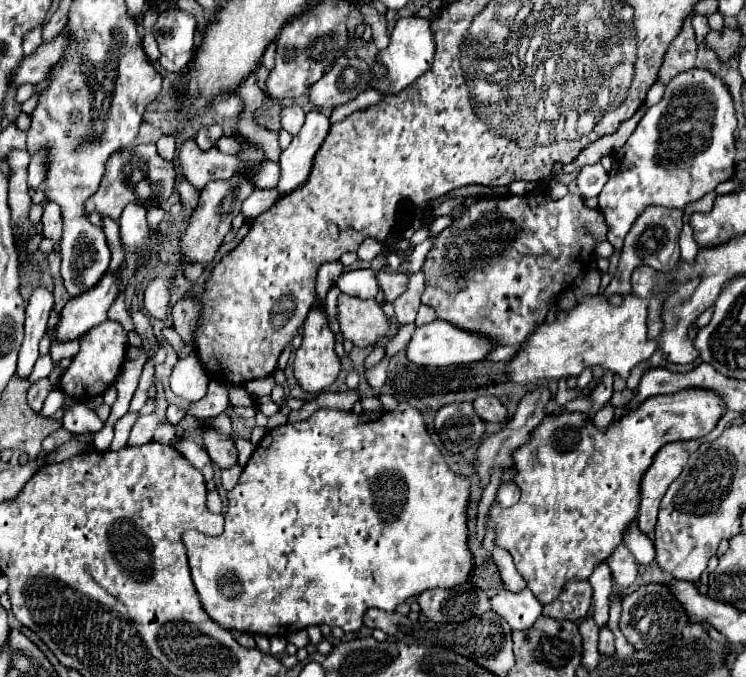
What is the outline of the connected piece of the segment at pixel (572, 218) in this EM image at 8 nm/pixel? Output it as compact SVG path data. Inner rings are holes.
M531 191L523 197L517 197L517 195L511 195L511 197L495 197L495 199L477 199L475 203L471 203L469 207L461 207L455 221L437 237L437 243L435 247L431 249L431 253L427 255L427 261L423 265L423 273L425 273L425 293L423 293L423 303L433 307L439 315L439 319L445 319L465 331L473 331L473 333L483 333L487 337L491 337L493 341L497 341L499 345L523 345L527 341L527 337L539 327L539 323L543 323L547 311L551 309L551 305L555 303L555 297L567 289L573 279L581 273L581 265L585 265L595 247L607 239L607 223L603 219L603 213L599 209L589 209L585 203L583 203L583 197L581 195L565 195L563 199L559 201L553 201L549 199L543 191ZM507 219L513 223L513 227L517 229L517 233L507 241Z

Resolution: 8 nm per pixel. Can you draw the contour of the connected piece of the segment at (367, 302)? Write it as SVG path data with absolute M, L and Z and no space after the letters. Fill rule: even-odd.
M339 295L339 327L345 339L355 347L367 347L387 337L391 319L383 313L383 307L375 299L359 299L351 295Z

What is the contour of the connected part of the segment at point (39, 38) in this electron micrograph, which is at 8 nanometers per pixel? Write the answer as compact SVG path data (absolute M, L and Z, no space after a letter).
M35 27L35 31L29 31L23 39L23 53L31 55L41 43L43 43L43 27Z

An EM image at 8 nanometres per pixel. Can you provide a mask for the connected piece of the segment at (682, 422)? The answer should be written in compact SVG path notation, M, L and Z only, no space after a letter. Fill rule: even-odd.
M683 389L675 395L653 395L649 399L645 399L637 409L629 409L623 417L615 419L607 429L599 429L585 413L559 413L559 415L549 415L543 419L543 423L539 423L539 427L535 427L535 431L531 433L531 439L527 443L523 443L519 449L513 451L513 467L517 467L517 487L521 491L521 499L513 505L513 507L501 507L497 501L491 505L489 515L487 515L487 529L491 529L495 533L495 545L503 547L511 553L515 569L519 571L519 575L527 581L527 587L533 591L533 595L541 601L541 605L551 603L551 599L555 599L555 595L559 595L559 587L565 587L569 581L573 579L589 579L591 573L595 571L595 567L599 563L603 563L615 549L617 545L623 543L623 531L627 531L627 527L631 527L631 519L637 519L639 515L639 503L641 503L641 479L643 473L649 469L649 465L653 463L655 453L671 441L689 441L689 439L699 439L703 435L707 435L715 423L719 421L719 417L725 413L721 399L711 393L711 391L703 391L703 389Z

